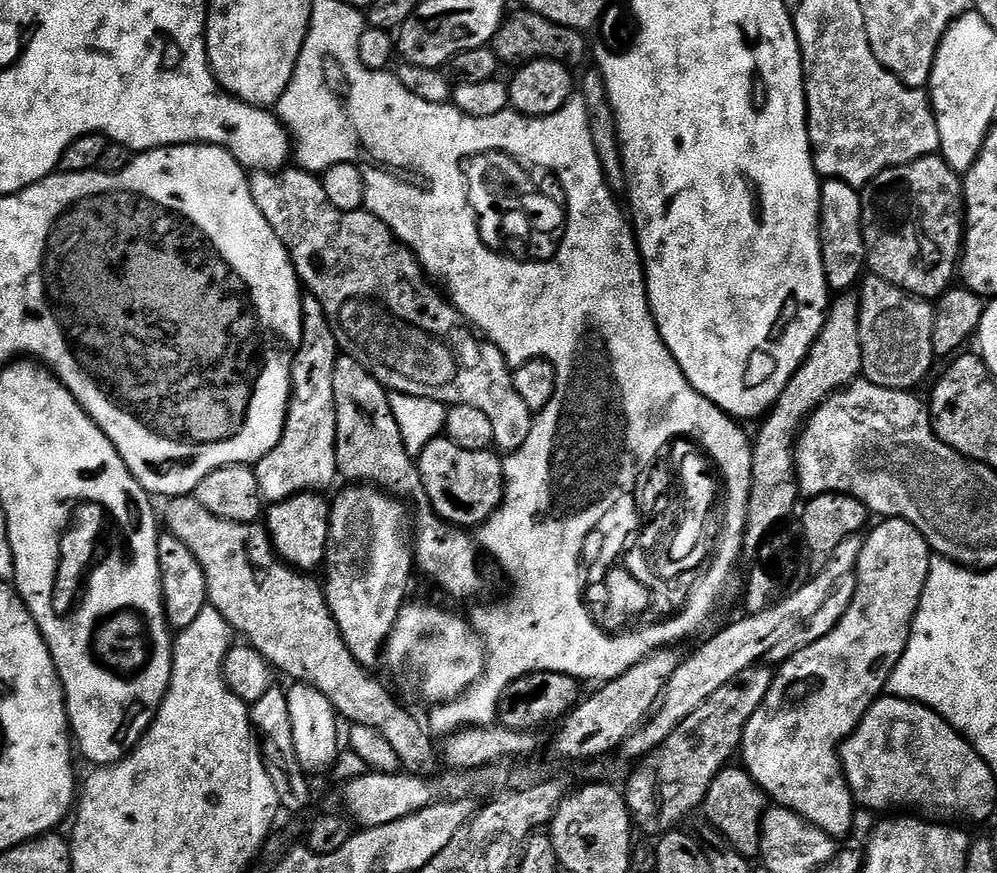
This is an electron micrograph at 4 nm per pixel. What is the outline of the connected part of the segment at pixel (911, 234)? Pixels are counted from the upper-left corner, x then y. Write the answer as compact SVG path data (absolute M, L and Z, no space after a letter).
M939 154L923 156L909 164L888 168L860 192L864 255L871 275L921 298L939 298L948 291L958 272L964 239L964 190L961 177Z

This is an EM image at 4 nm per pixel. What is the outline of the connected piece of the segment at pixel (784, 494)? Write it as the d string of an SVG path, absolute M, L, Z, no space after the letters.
M840 294L831 301L828 317L814 342L814 346L808 351L808 356L802 362L802 366L786 382L786 390L776 400L776 405L771 412L763 417L759 425L760 433L754 436L752 445L752 485L750 486L750 498L748 499L748 518L746 521L747 539L760 542L765 539L777 527L776 524L783 516L792 512L792 507L798 501L798 489L796 487L796 442L804 427L805 420L812 415L812 411L824 400L829 400L833 394L842 388L848 387L853 380L863 373L862 346L858 334L858 318L860 316L860 301L855 295Z

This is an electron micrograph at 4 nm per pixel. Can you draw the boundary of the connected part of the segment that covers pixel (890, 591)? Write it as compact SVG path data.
M884 518L879 523L880 525L872 533L869 531L864 536L864 545L862 546L860 557L854 569L854 575L856 577L854 598L850 602L846 614L842 614L838 626L834 626L834 630L830 630L830 634L826 634L826 638L818 638L818 642L814 642L810 646L798 650L788 661L775 669L770 690L766 694L762 706L758 706L758 710L754 710L754 718L750 718L750 722L746 722L746 730L744 731L743 738L740 740L738 749L739 755L741 757L744 755L744 761L742 761L743 767L752 775L754 782L764 791L765 797L773 805L790 809L794 814L798 814L803 820L810 822L815 828L822 830L825 834L833 838L841 838L840 836L847 837L851 833L851 820L854 811L852 791L848 788L848 783L844 777L844 767L840 765L840 747L851 736L852 731L860 725L860 719L868 713L868 709L876 703L881 693L887 689L890 674L904 653L904 647L908 641L908 629L912 627L912 619L922 598L922 590L928 581L930 562L934 559L926 538L910 522L895 518Z

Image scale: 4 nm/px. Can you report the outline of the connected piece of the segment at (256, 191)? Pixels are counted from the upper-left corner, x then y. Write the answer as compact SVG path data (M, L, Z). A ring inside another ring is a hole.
M285 166L275 172L253 171L248 186L254 206L262 210L262 218L270 222L274 234L286 246L301 285L322 302L324 317L332 327L337 345L366 366L389 393L400 392L403 396L437 400L445 406L465 404L482 410L494 426L494 445L501 453L516 452L531 441L534 413L518 398L512 381L513 369L504 361L504 355L493 344L483 344L455 306L435 292L437 289L426 279L416 255L378 217L367 210L338 210L326 198L321 177L299 166Z

